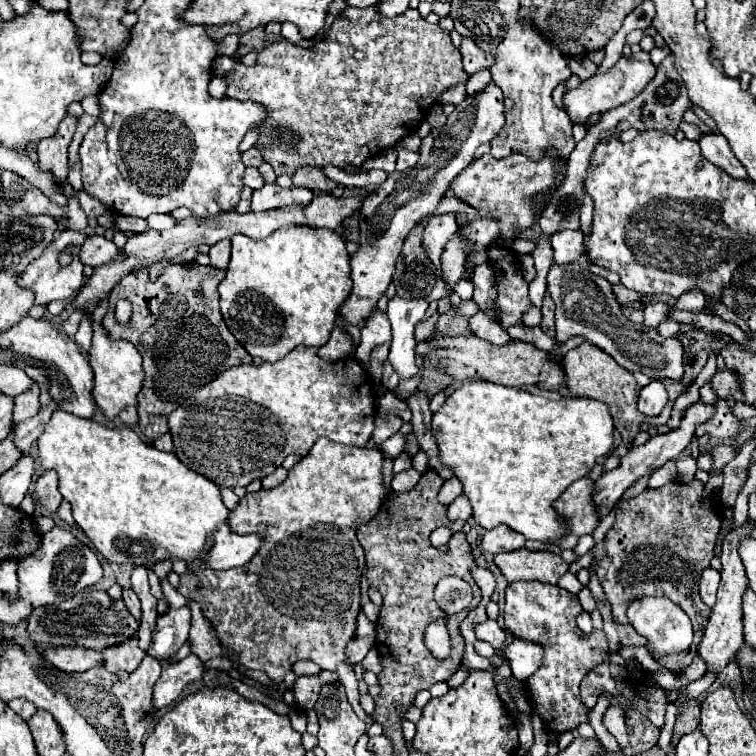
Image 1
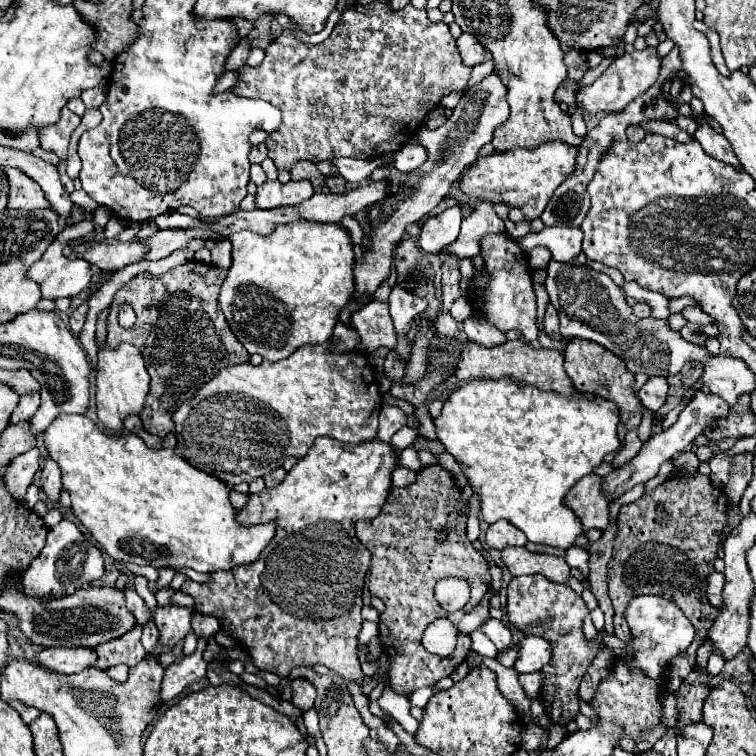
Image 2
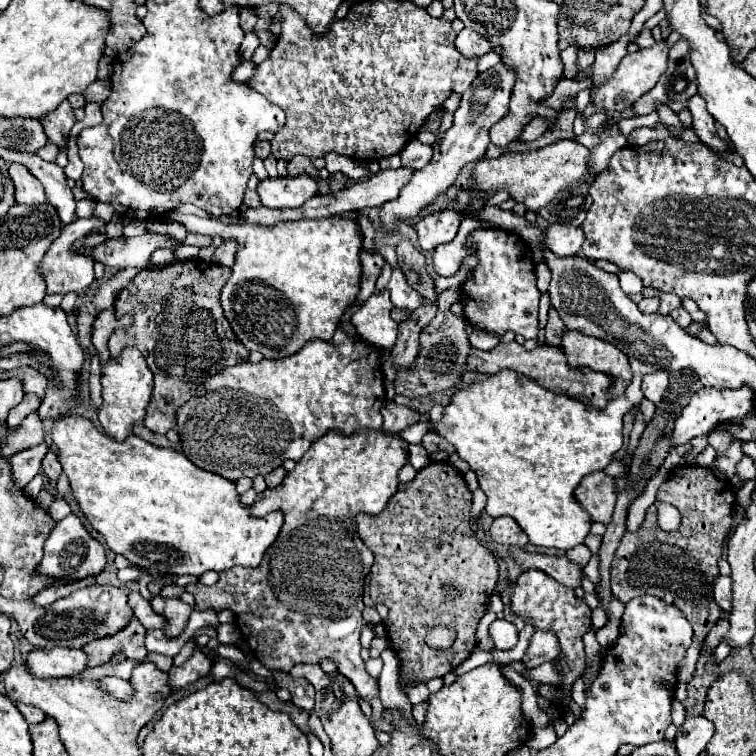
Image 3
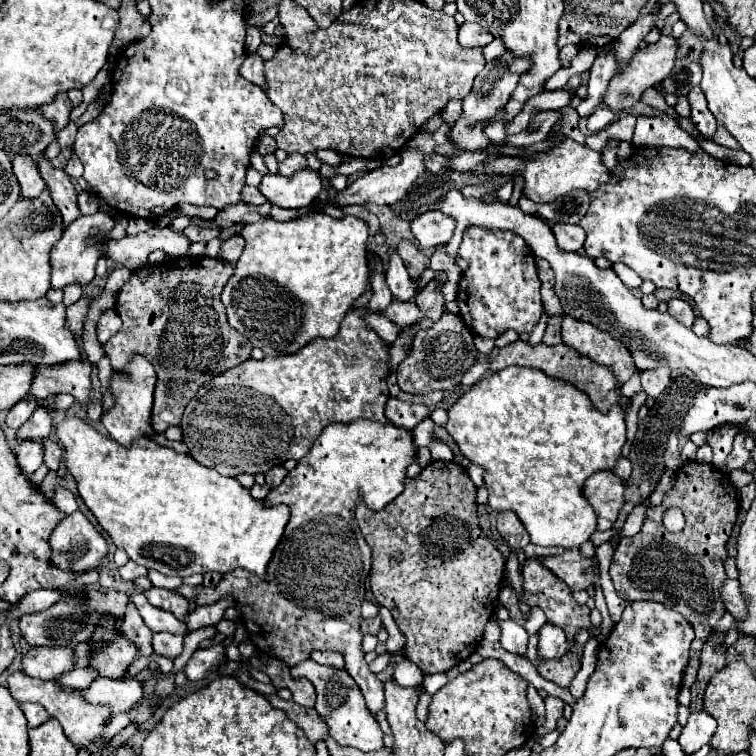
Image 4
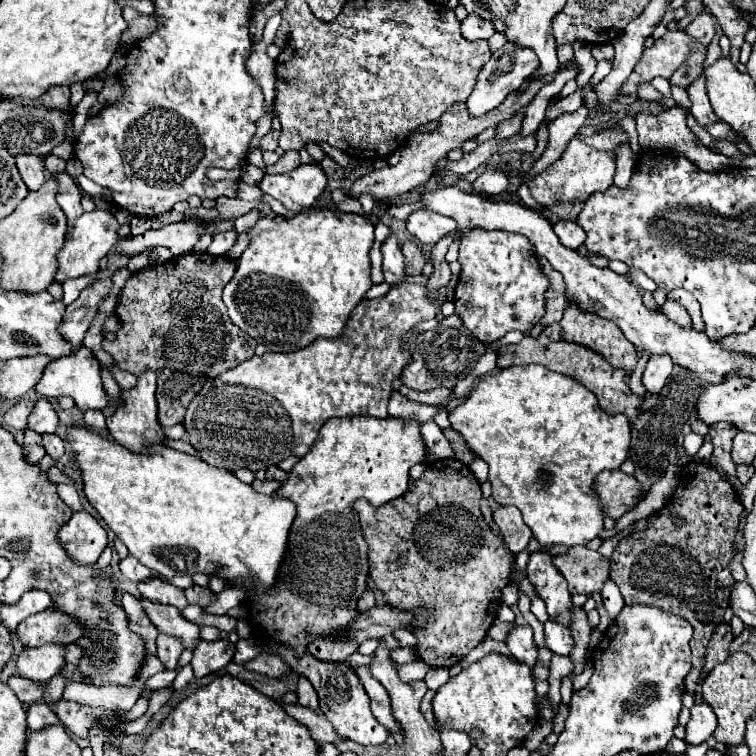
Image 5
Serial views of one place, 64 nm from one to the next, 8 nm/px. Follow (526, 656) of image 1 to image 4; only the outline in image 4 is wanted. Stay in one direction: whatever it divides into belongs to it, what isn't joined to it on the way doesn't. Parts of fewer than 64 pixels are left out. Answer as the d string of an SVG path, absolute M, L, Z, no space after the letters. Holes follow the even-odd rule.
M544 624L538 632L538 656L542 660L562 658L568 652L566 634L552 624Z

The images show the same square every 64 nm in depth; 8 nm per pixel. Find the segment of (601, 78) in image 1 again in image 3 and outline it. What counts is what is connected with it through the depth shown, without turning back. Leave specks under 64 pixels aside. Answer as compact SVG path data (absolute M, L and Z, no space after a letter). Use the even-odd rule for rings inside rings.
M658 42L650 48L638 50L634 54L626 54L618 68L614 70L614 74L600 86L590 88L590 102L598 108L598 110L606 110L606 112L622 112L626 108L630 108L642 94L646 94L648 90L652 90L652 86L656 86L658 78L664 74L666 70L666 62L668 62L668 46L664 42Z

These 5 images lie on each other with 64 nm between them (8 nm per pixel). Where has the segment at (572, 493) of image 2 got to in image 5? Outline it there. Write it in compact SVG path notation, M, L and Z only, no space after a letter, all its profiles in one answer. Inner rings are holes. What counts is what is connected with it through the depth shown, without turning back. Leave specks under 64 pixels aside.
M602 470L596 476L596 496L604 516L618 520L624 512L632 510L640 500L640 484L634 476L620 470Z

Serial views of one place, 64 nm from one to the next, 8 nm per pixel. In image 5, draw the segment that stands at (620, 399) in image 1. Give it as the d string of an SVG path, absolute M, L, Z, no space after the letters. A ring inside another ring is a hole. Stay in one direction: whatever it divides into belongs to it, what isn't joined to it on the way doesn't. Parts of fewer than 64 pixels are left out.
M570 304L564 310L564 318L560 320L560 326L562 326L562 338L566 342L574 342L574 344L580 344L580 346L586 346L586 348L598 352L600 356L604 356L604 360L608 360L608 364L624 370L624 374L632 374L632 370L636 368L636 362L638 362L636 348L624 338L620 328L616 324L612 324L610 320L604 320L590 312L580 312L576 304Z

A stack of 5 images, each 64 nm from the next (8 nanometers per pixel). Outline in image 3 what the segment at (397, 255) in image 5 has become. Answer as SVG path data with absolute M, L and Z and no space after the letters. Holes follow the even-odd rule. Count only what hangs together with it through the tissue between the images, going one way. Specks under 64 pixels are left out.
M396 268L392 272L392 280L390 280L390 300L394 308L400 308L404 312L414 312L416 308L420 308L424 302L422 298L408 286L404 274L400 268Z

